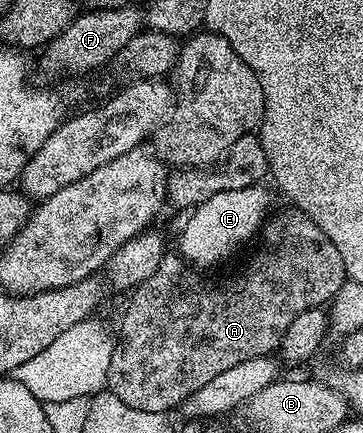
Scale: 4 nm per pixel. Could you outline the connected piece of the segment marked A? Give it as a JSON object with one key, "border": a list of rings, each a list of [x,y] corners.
{"border":[[[289,206],[286,212],[281,212],[278,216],[276,214],[270,215],[259,233],[259,240],[262,240],[265,245],[242,266],[241,272],[227,277],[226,280],[219,281],[218,284],[213,280],[204,280],[201,277],[204,275],[190,267],[180,255],[167,254],[159,262],[155,274],[151,274],[151,278],[147,278],[142,284],[132,289],[130,296],[133,297],[130,298],[129,305],[126,306],[125,313],[121,316],[121,336],[119,332],[116,337],[114,354],[111,355],[110,369],[107,371],[108,391],[115,393],[119,402],[127,402],[127,406],[135,406],[135,410],[172,413],[172,408],[174,411],[186,398],[195,394],[195,390],[199,390],[199,386],[211,382],[211,378],[219,378],[219,374],[223,374],[223,370],[231,370],[231,366],[239,366],[239,362],[247,362],[256,356],[268,356],[276,353],[281,347],[281,339],[287,334],[287,326],[291,326],[291,322],[295,322],[295,318],[299,318],[299,314],[303,314],[303,310],[328,305],[334,294],[346,287],[347,277],[343,258],[340,256],[335,242],[331,242],[331,238],[327,238],[327,234],[323,234],[323,230],[319,230],[319,226],[314,220],[306,212],[302,212],[300,208]]]}

